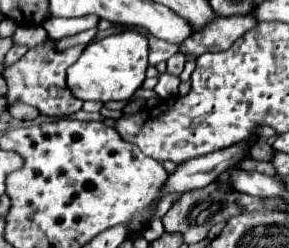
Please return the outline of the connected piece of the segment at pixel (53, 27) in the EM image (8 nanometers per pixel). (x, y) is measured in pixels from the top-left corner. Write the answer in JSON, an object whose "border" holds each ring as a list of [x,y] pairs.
{"border":[[[80,16],[80,18],[52,18],[52,20],[46,20],[42,26],[44,30],[52,36],[52,38],[64,38],[64,36],[72,36],[72,34],[78,34],[82,30],[88,30],[88,28],[96,28],[100,18],[94,18],[94,16]]]}

